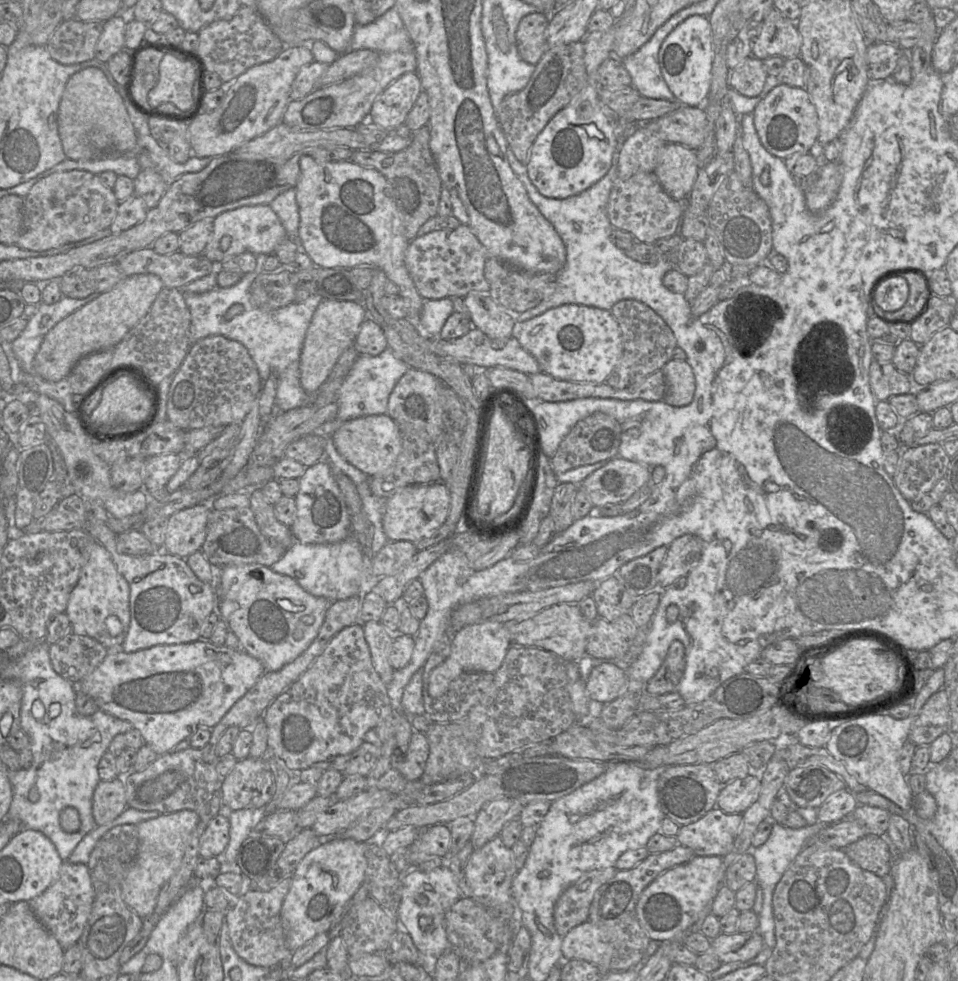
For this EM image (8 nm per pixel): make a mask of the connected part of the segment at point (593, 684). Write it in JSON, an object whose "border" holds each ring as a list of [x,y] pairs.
{"border":[[[606,660],[592,669],[585,686],[590,699],[604,705],[622,693],[627,681],[621,662]]]}

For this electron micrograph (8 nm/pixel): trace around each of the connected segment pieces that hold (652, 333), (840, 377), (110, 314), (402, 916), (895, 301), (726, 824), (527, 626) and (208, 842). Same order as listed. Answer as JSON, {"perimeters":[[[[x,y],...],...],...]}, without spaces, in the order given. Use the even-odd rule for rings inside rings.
{"perimeters":[[[[621,300],[612,307],[610,312],[621,330],[623,353],[605,382],[614,389],[623,390],[639,385],[649,375],[662,370],[672,359],[677,342],[667,323],[653,309],[640,301]]],[[[830,322],[815,324],[809,335],[809,349],[806,350],[806,360],[799,357],[794,364],[794,373],[798,381],[812,393],[825,391],[826,394],[840,394],[853,383],[853,367],[847,356],[847,343],[841,328],[832,327]]],[[[137,274],[100,294],[47,333],[33,360],[35,372],[46,381],[58,382],[69,376],[82,357],[116,346],[147,315],[163,288],[164,283],[158,276]]],[[[447,864],[429,872],[423,872],[416,867],[402,874],[401,882],[402,896],[398,909],[400,927],[404,927],[409,933],[423,957],[437,959],[444,952],[452,949],[446,934],[445,914],[464,897],[464,889],[462,890]],[[420,895],[427,897],[427,904],[421,905],[417,902]]],[[[893,276],[877,284],[873,290],[873,302],[886,312],[901,309],[909,296],[909,286],[903,276]]],[[[714,807],[702,818],[680,826],[678,845],[690,848],[697,856],[726,856],[742,827],[742,814],[727,814]]],[[[559,604],[547,608],[532,618],[503,623],[512,645],[537,647],[552,652],[566,662],[578,662],[586,655],[586,645],[594,622],[586,620],[577,604]]],[[[227,812],[216,815],[200,838],[199,856],[202,858],[221,857],[230,839],[230,823]]]]}

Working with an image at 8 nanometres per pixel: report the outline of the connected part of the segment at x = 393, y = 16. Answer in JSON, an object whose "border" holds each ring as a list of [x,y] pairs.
{"border":[[[395,7],[370,24],[355,26],[348,51],[415,52],[413,41]]]}

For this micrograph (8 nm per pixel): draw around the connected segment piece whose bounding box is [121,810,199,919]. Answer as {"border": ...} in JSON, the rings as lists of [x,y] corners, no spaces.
{"border":[[[194,810],[161,814],[157,818],[137,824],[139,847],[137,856],[122,880],[121,894],[125,904],[141,919],[150,916],[163,885],[181,865],[186,847],[199,822]]]}

